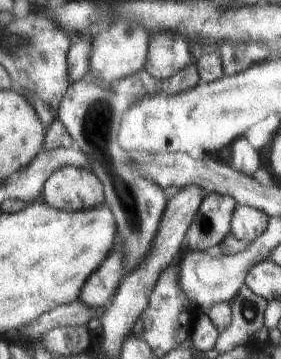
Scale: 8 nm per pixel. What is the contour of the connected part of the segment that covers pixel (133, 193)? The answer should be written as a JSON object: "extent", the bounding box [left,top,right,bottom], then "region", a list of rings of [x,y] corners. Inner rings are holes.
{"extent":[57,70,168,274],"region":[[[139,70],[130,78],[121,78],[117,89],[105,90],[92,78],[84,78],[70,84],[67,94],[59,105],[57,118],[63,122],[73,138],[74,147],[89,156],[92,171],[103,183],[107,193],[107,205],[115,215],[118,234],[123,240],[123,265],[125,274],[133,271],[150,253],[160,221],[166,212],[168,196],[148,179],[144,179],[129,160],[127,152],[118,143],[122,118],[136,98],[158,95],[162,82],[147,70]]]}

